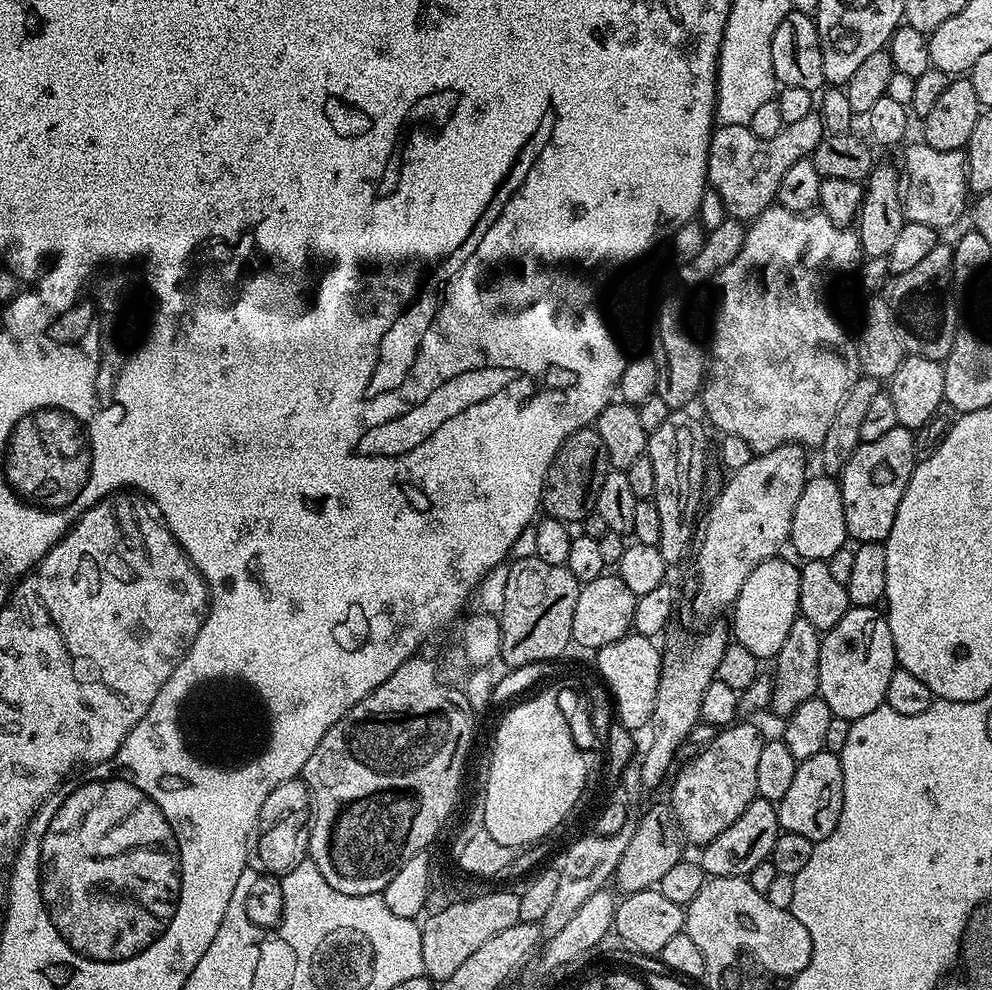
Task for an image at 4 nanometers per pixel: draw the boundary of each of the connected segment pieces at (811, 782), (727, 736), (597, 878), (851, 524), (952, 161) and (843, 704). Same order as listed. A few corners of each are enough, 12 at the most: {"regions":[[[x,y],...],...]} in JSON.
{"regions":[[[799,761],[776,813],[813,842],[842,814],[842,762]],[[717,731],[672,784],[687,843],[718,838],[757,799],[765,737]],[[631,831],[589,834],[558,864],[558,891],[542,921],[562,930],[613,879]],[[913,429],[863,442],[839,477],[853,541],[887,540]],[[903,149],[905,217],[954,227],[970,197],[967,155]],[[849,607],[820,641],[818,695],[854,721],[898,667],[885,613]]]}

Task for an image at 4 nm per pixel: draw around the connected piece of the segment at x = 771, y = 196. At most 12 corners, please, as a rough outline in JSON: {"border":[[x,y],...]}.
{"border":[[815,111],[758,138],[720,124],[708,158],[711,191],[729,217],[773,207],[782,177],[826,133]]}

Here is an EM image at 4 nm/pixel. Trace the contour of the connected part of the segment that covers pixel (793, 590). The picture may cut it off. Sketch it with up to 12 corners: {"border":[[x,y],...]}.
{"border":[[754,566],[730,632],[761,662],[782,650],[800,616],[800,570]]}

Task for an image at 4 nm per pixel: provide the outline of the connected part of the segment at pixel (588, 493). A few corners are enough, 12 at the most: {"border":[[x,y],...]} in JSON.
{"border":[[589,426],[570,434],[544,483],[542,508],[563,522],[595,512],[610,470]]}

